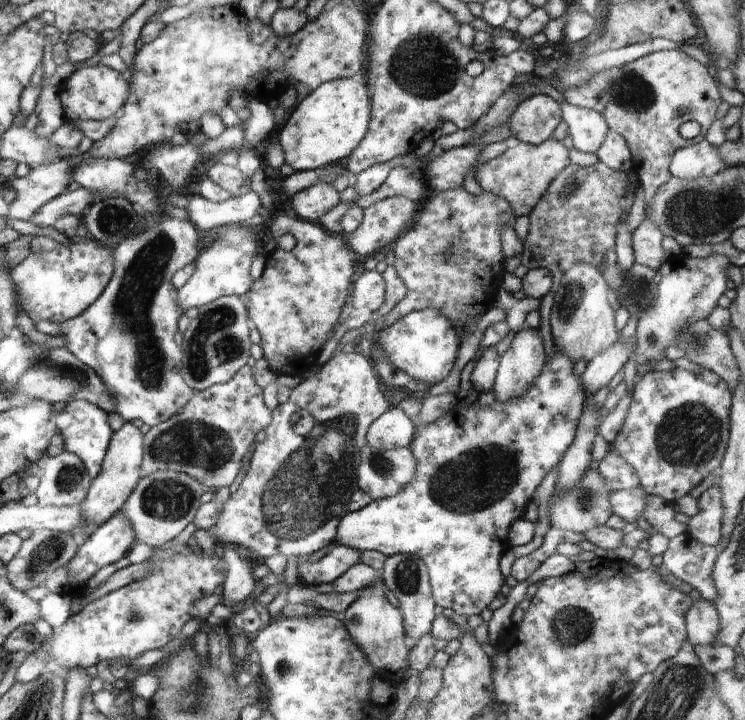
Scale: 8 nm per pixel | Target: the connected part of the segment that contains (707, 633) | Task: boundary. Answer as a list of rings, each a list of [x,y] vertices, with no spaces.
[[[710,600],[694,601],[692,608],[684,616],[688,641],[694,646],[718,645],[720,618],[715,605]]]

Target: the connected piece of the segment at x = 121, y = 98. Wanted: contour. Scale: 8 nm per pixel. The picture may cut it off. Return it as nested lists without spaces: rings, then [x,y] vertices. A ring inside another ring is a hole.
[[[99,63],[74,70],[72,76],[65,80],[57,93],[64,117],[68,121],[100,121],[120,113],[122,106],[128,101],[129,85],[125,74]]]

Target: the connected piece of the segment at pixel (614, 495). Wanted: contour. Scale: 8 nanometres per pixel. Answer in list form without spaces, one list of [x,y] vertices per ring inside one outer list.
[[[641,485],[634,490],[609,491],[607,497],[612,513],[627,521],[629,527],[635,525],[637,518],[643,517],[642,512],[646,508],[648,495]]]

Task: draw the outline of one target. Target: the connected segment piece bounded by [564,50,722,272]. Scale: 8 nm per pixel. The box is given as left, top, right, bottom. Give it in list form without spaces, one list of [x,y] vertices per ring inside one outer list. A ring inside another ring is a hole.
[[[662,50],[650,52],[613,72],[594,71],[588,82],[566,88],[564,97],[570,105],[602,114],[609,130],[618,132],[626,140],[632,154],[632,171],[644,192],[646,211],[644,221],[632,232],[634,258],[636,263],[657,272],[667,256],[662,247],[664,236],[648,216],[648,206],[652,204],[656,190],[671,178],[669,165],[672,154],[704,140],[722,102],[719,83],[710,76],[704,64],[688,54],[681,50]],[[688,121],[696,121],[700,125],[700,134],[692,140],[684,140],[679,134],[680,125]]]

